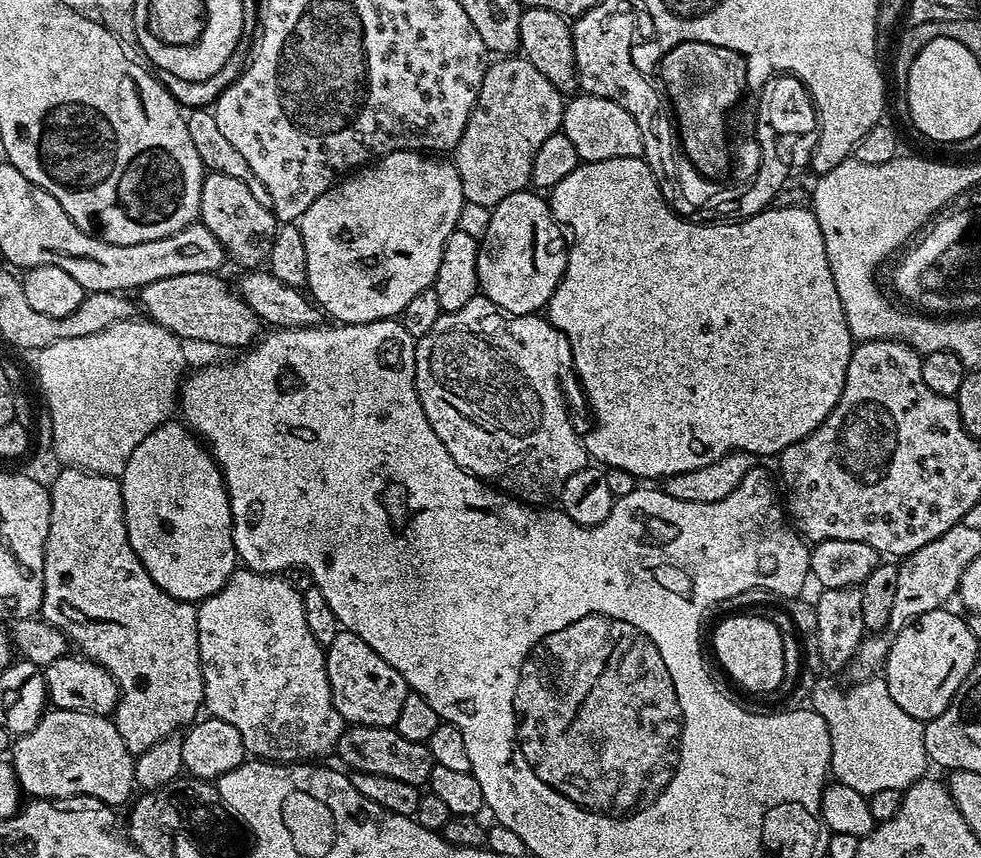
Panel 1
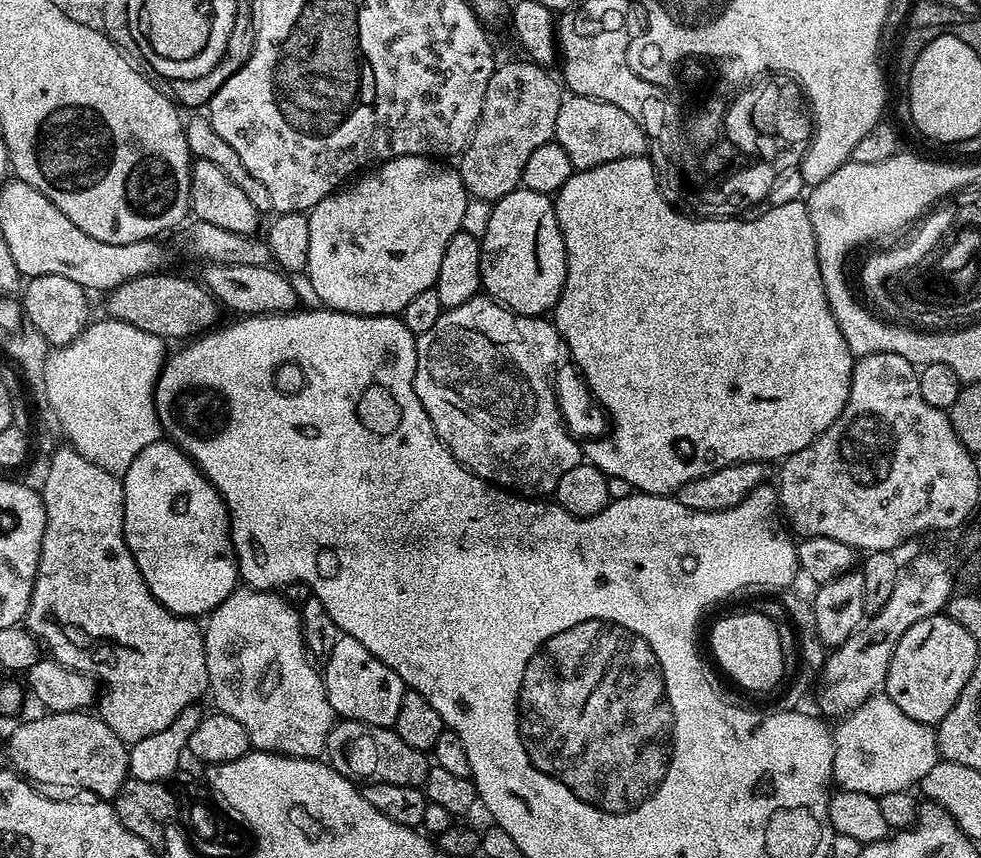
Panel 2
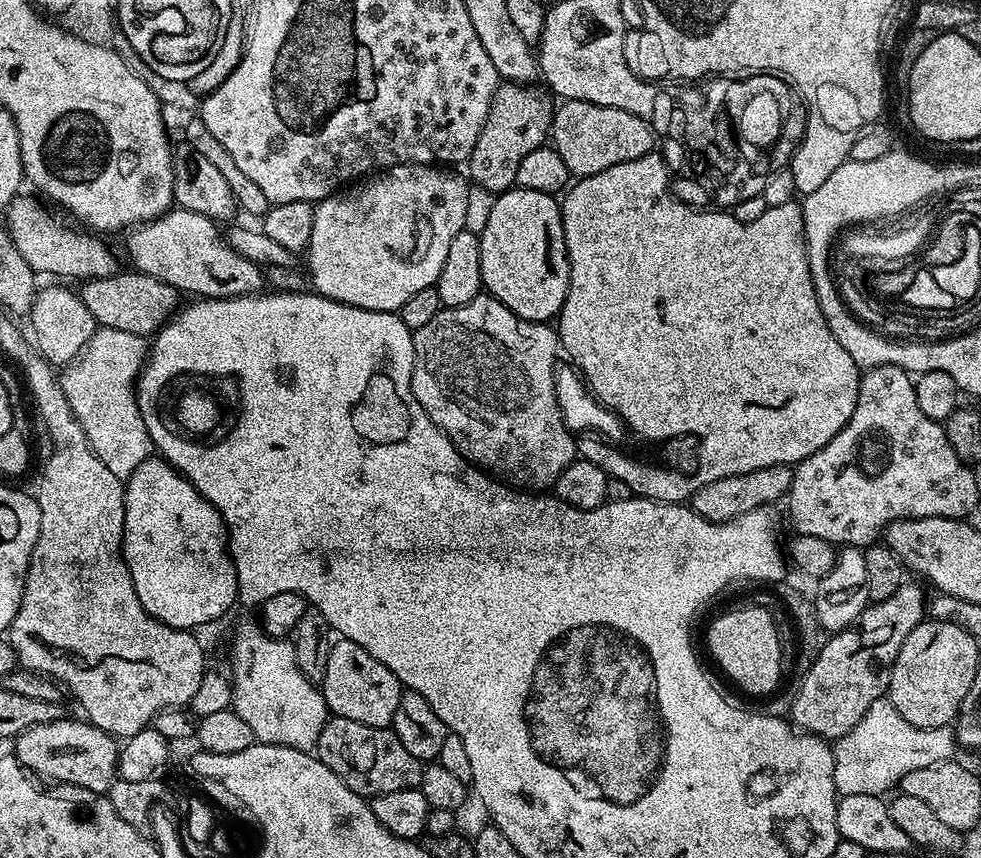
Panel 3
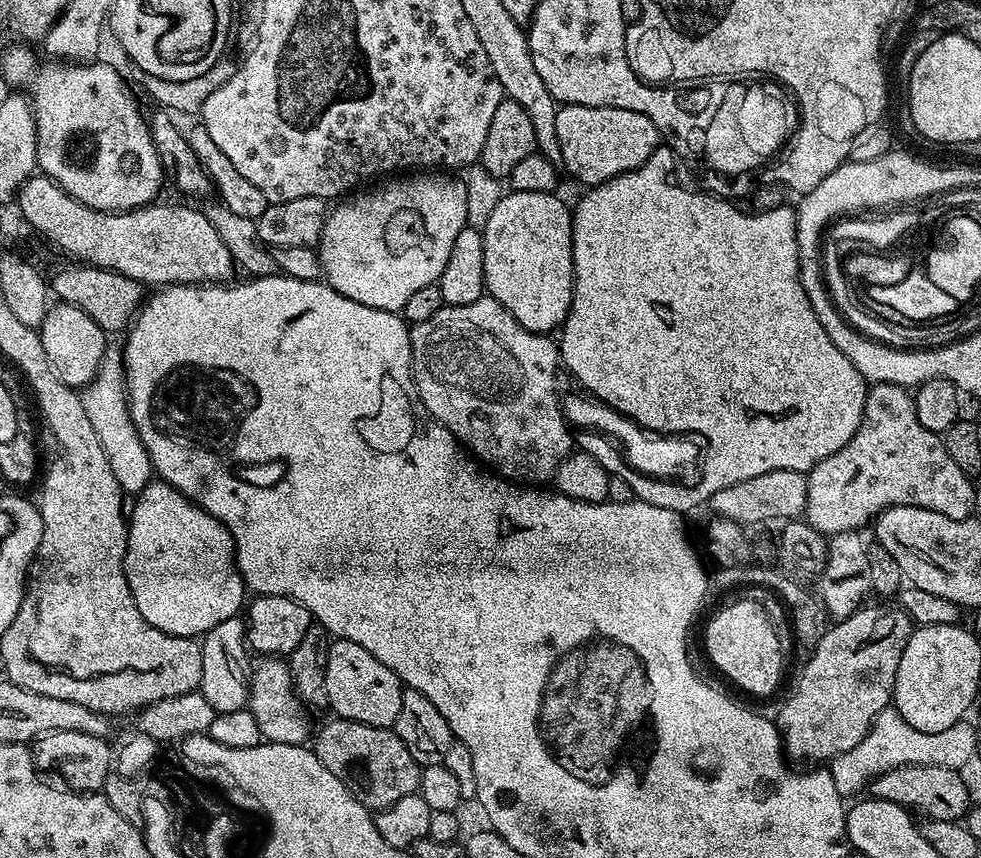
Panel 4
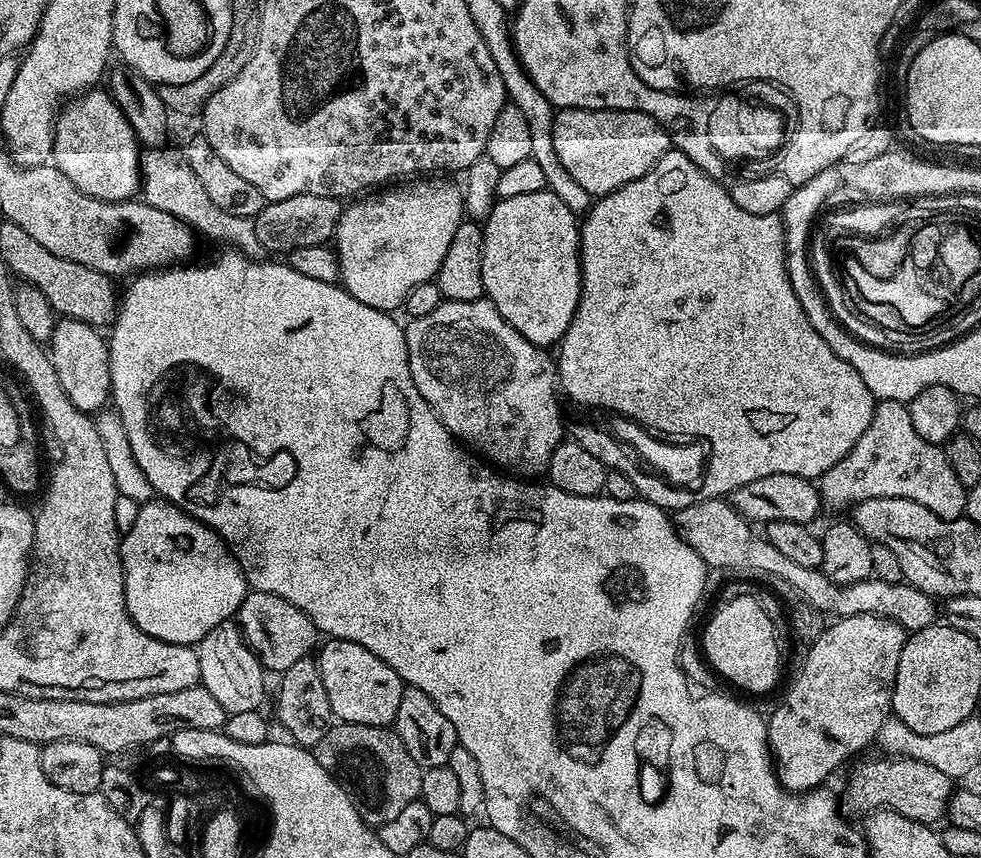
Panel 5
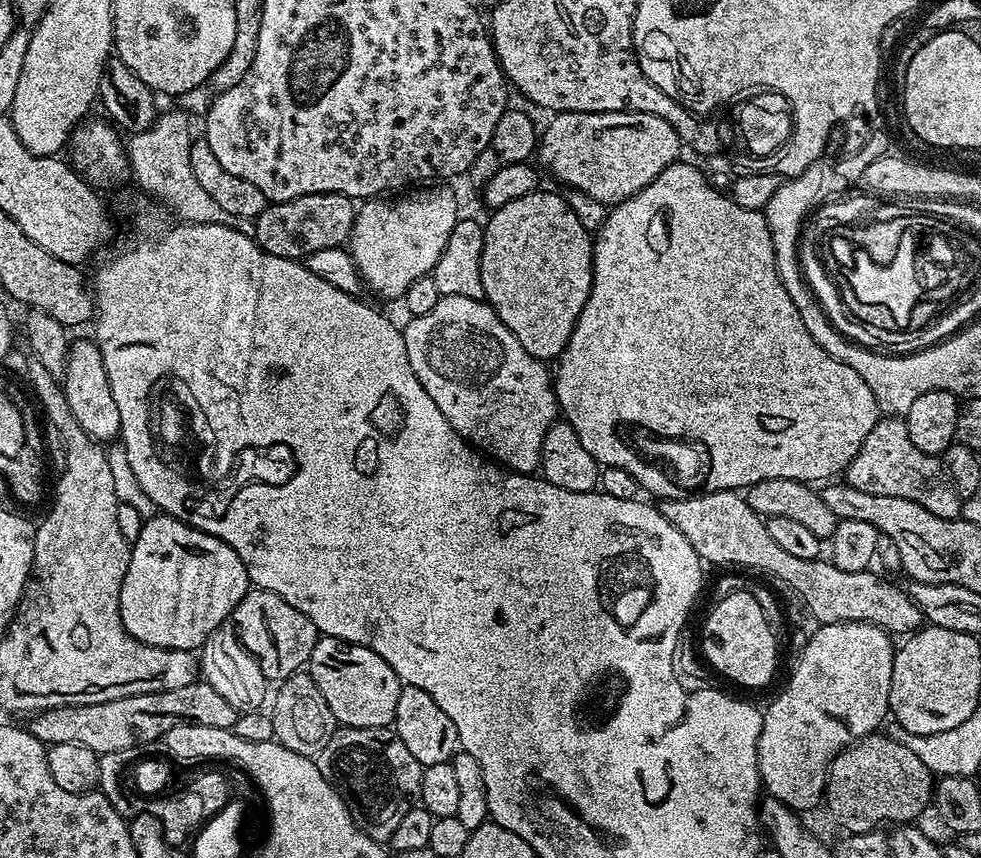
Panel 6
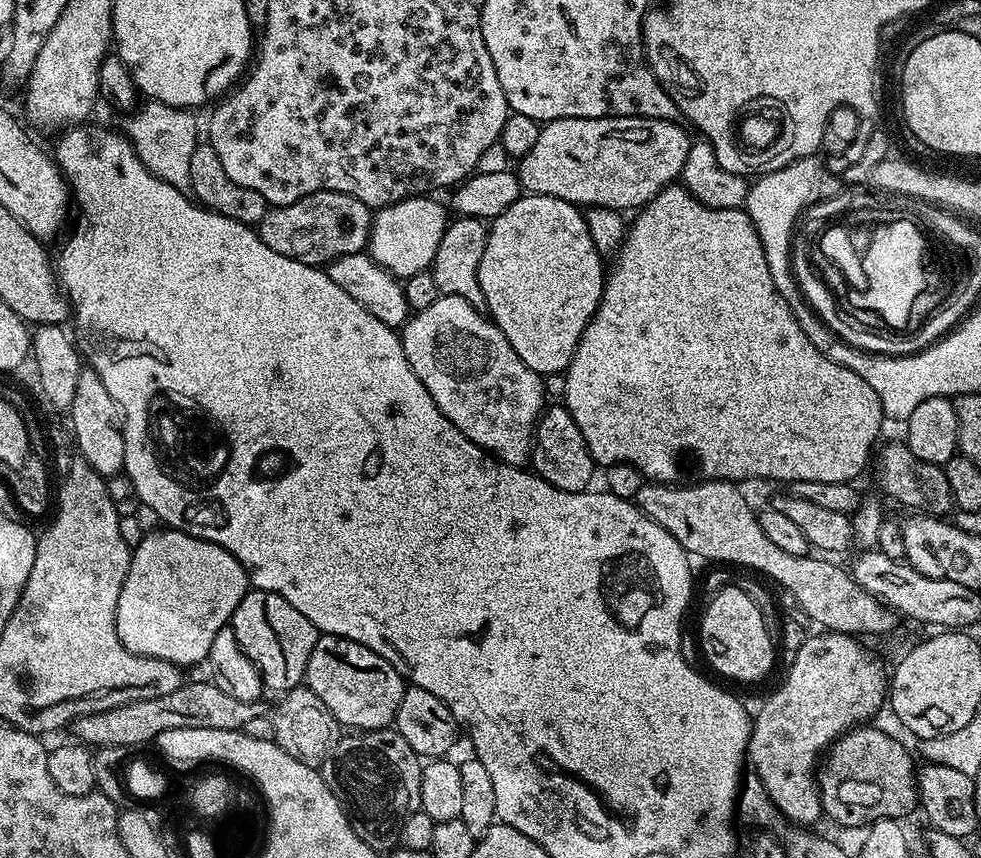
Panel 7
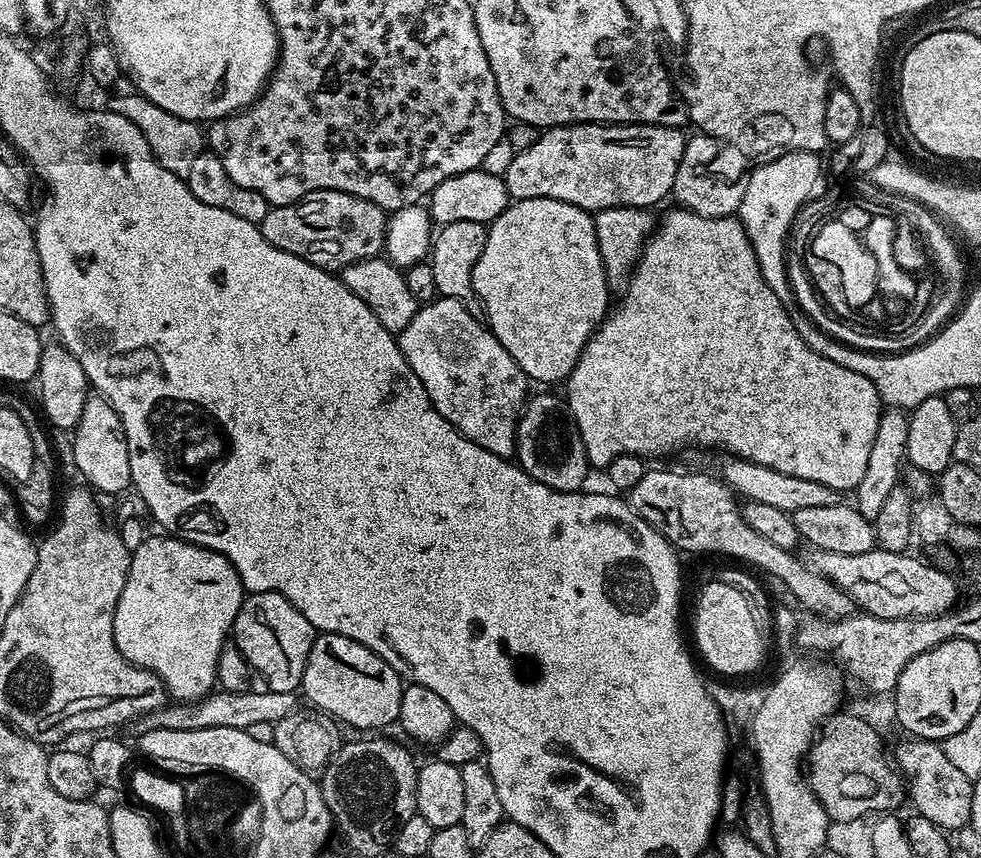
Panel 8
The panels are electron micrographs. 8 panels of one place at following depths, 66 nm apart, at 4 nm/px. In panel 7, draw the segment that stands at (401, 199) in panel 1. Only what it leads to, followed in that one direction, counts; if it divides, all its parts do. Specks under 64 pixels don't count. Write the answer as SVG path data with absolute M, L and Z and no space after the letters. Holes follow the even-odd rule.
M428 194L411 196L379 209L373 215L367 251L372 260L378 262L378 266L385 268L391 276L407 278L431 269L434 254L438 254L438 242L442 242L442 234L450 223L449 209L444 209L438 201L432 199L436 198Z

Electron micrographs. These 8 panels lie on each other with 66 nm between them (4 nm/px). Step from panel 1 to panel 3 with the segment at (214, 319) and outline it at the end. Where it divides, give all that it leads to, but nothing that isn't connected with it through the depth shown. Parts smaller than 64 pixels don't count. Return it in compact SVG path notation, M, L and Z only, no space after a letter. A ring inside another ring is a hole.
M117 270L112 276L97 280L83 281L79 289L82 302L86 302L86 310L101 328L110 330L126 330L126 334L134 334L145 338L160 331L182 304L182 294L174 286L162 282L145 272L135 270Z

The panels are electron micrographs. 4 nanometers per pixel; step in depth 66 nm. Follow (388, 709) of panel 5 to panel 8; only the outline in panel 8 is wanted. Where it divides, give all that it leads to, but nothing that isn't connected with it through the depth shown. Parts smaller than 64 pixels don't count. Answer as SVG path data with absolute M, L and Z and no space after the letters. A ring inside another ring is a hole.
M333 632L317 635L306 660L302 683L302 696L304 692L313 709L326 713L344 726L349 724L352 728L384 728L387 724L395 725L399 721L404 689L400 675L378 654L354 642L354 638L346 638Z

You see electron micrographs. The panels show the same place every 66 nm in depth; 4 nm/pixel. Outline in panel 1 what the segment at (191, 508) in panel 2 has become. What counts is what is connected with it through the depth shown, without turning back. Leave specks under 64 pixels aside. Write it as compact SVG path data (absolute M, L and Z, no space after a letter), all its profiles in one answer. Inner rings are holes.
M180 422L157 426L138 442L138 446L134 446L134 454L130 454L130 462L126 462L126 470L119 482L128 541L142 566L146 566L146 574L150 574L150 578L154 578L154 582L175 600L199 602L218 594L238 567L232 541L232 511L224 473L195 431Z

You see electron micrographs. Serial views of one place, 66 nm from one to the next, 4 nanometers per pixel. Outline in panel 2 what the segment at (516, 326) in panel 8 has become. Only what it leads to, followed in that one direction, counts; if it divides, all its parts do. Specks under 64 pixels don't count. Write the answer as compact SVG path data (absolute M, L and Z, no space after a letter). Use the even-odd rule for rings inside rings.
M523 186L492 204L490 226L480 241L480 283L483 291L498 304L519 316L544 316L555 309L568 273L568 255L564 235L558 226L556 205L552 196L543 196Z

